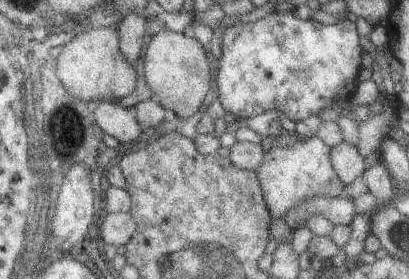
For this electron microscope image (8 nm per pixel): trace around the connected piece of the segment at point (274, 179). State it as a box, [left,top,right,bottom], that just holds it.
[254,136,344,220]

